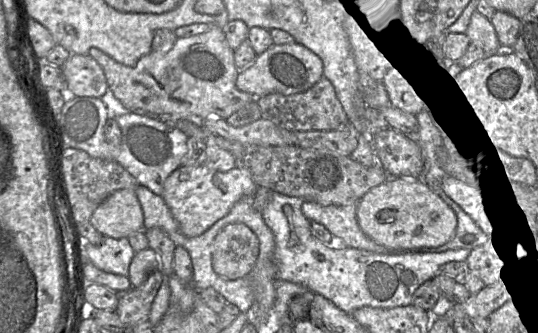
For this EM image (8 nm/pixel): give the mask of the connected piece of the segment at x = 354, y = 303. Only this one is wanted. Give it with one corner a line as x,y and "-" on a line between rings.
273,192
262,212
264,222
273,232
275,239
275,279
302,285
322,295
334,303
339,309
350,315
353,311
363,306
394,308
410,305
413,301
413,294
423,283
439,274
442,268
449,262
466,262
470,253
470,250
467,249
448,250
441,253
374,253
351,247
345,247
340,250
328,248
326,244
319,241
313,235
310,220
302,212
304,202
305,200
301,197
291,197

